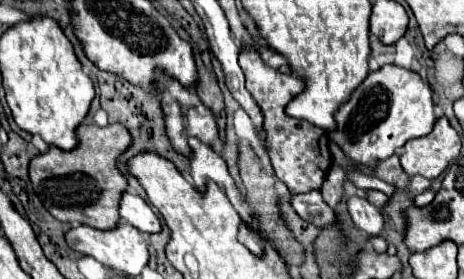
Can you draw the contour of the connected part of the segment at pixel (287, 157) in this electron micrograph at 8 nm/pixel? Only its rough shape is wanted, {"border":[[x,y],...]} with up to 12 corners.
{"border":[[242,46],[246,88],[264,112],[266,146],[290,192],[318,190],[326,130],[286,116],[302,92],[294,74]]}

